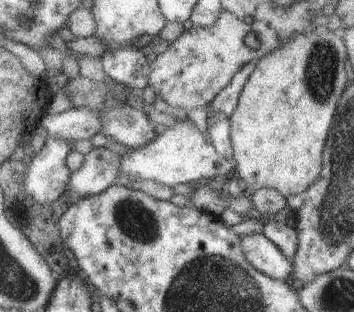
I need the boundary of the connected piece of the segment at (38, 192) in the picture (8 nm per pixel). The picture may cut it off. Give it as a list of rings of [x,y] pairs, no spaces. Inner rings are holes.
[[[49,136],[42,151],[35,154],[35,157],[29,163],[29,172],[27,172],[27,190],[34,200],[41,204],[51,204],[59,201],[65,192],[69,190],[73,170],[67,166],[67,156],[75,152],[71,147],[73,140],[63,140]]]

